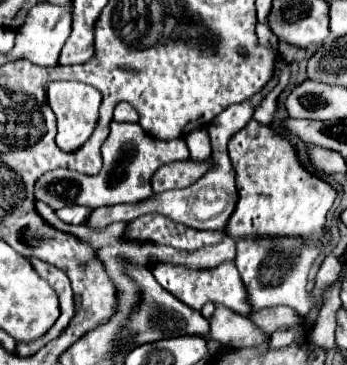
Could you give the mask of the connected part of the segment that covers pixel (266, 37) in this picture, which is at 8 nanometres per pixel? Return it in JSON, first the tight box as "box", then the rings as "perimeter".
{"box":[255,23,277,49],"perimeter":[[[257,23],[257,29],[255,29],[255,33],[257,33],[257,37],[259,37],[259,43],[261,45],[269,45],[271,49],[277,49],[277,37],[271,33],[271,29],[267,27],[267,25],[261,25],[261,23]]]}

